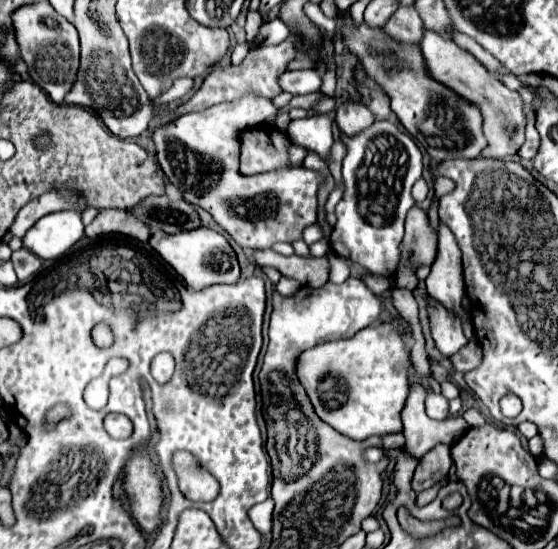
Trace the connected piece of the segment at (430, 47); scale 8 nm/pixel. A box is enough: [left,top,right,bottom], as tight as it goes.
[420,31,526,159]

